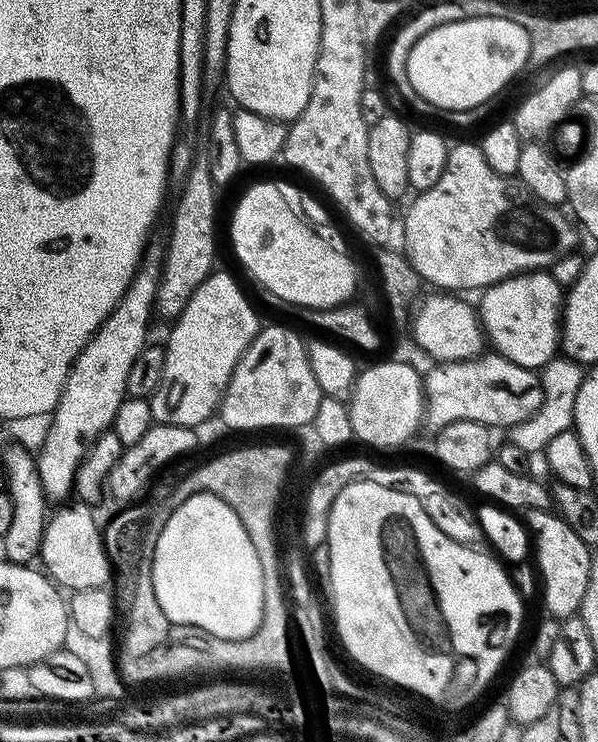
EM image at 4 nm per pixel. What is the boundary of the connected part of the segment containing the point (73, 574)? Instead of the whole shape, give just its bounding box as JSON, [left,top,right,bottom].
[39,502,110,590]

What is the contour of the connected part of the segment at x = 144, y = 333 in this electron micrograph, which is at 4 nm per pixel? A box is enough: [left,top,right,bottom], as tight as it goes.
[35,242,165,501]

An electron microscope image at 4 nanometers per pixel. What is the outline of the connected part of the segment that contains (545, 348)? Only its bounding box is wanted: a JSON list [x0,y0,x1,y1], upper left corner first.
[478,271,562,370]

